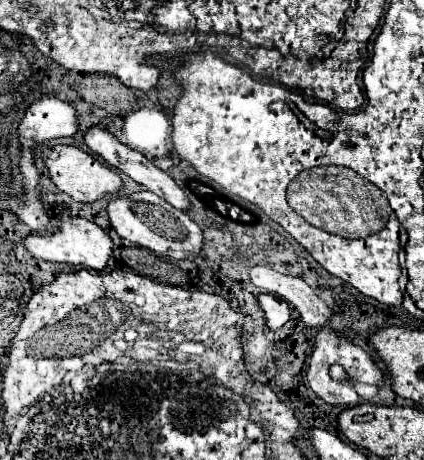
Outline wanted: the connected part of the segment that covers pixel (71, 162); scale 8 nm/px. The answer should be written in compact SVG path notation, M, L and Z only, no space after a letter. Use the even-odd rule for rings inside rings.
M57 144L57 146L43 146L43 162L49 170L51 182L65 194L69 194L73 200L77 202L93 202L97 198L101 198L103 194L111 194L119 188L123 188L123 182L119 178L119 174L115 174L115 170L107 168L103 162L99 162L97 158L93 158L91 154L79 150L77 146L65 146L65 144Z

